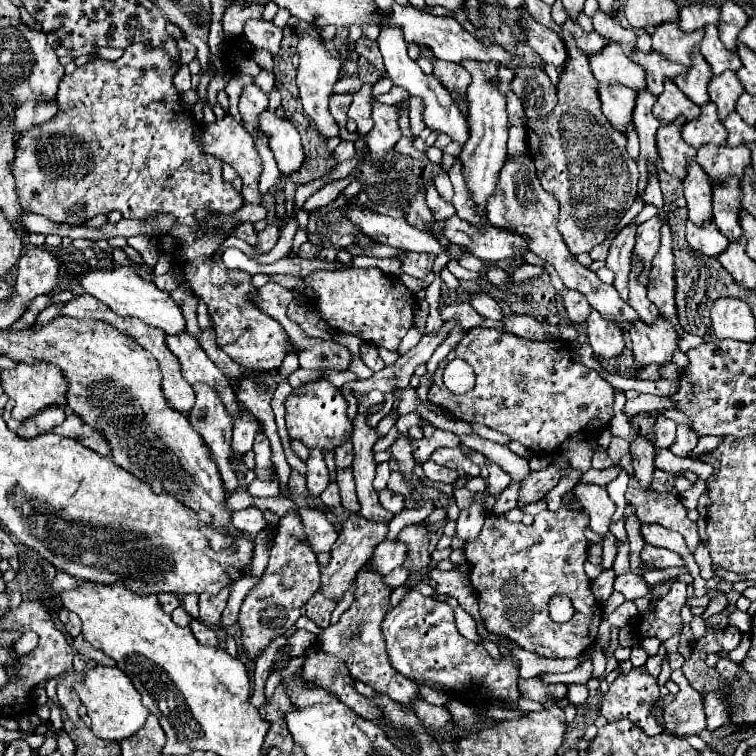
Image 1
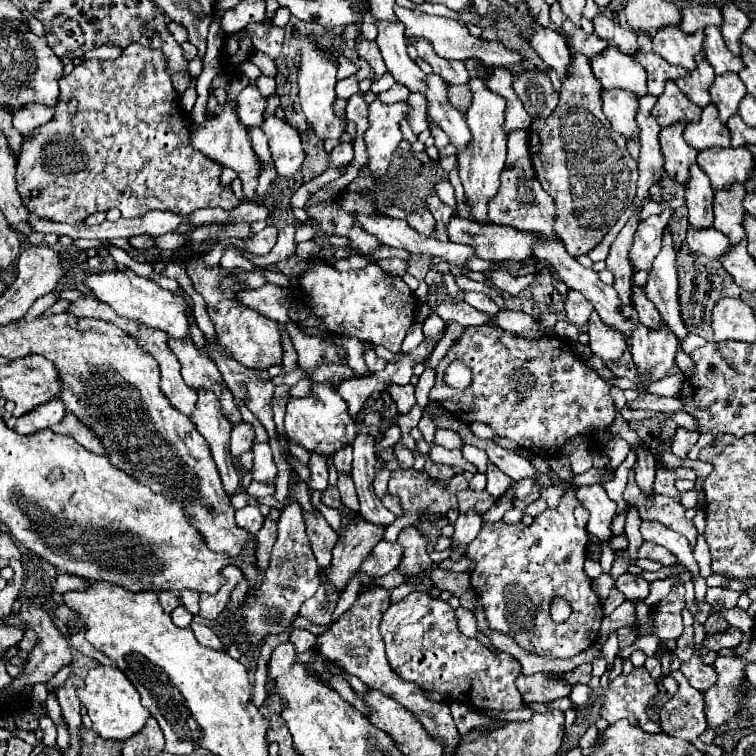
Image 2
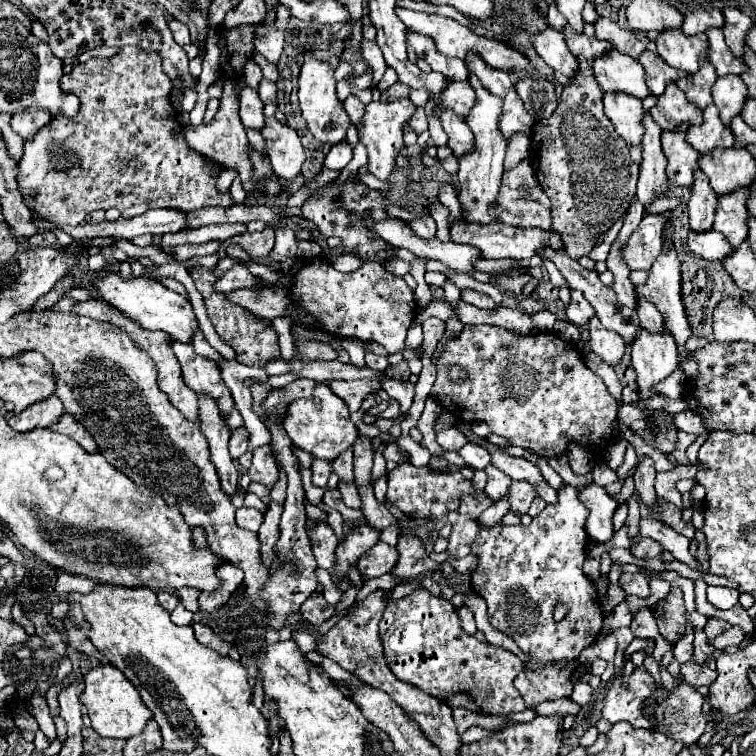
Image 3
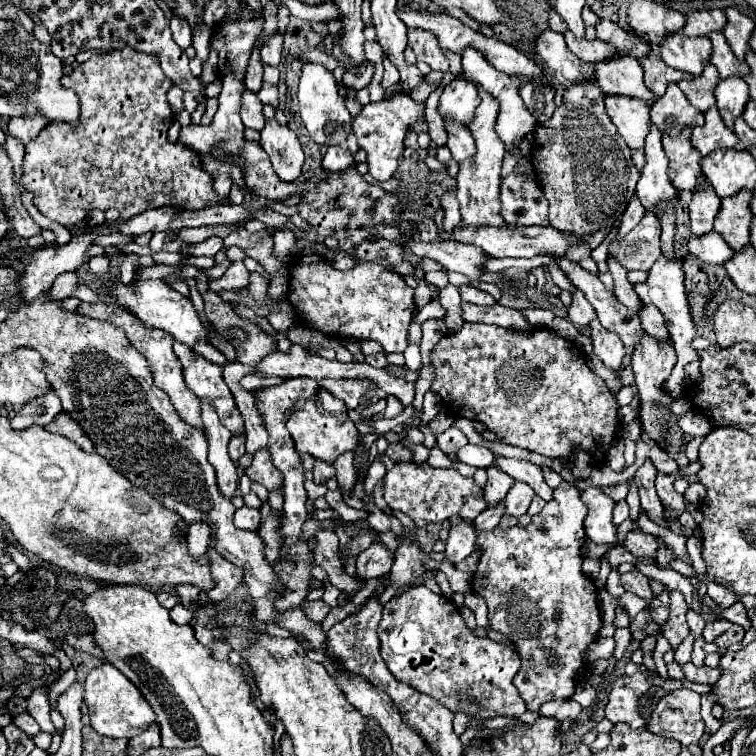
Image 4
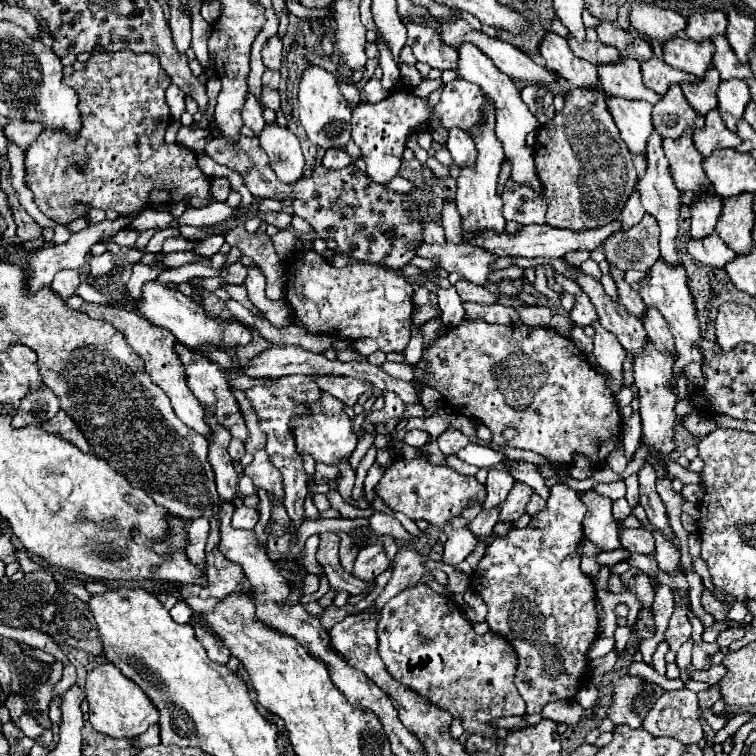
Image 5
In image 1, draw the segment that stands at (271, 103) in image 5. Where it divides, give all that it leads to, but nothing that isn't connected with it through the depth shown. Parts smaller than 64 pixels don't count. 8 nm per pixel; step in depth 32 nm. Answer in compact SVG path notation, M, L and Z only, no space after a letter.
M260 72L260 74L254 78L254 84L256 84L262 92L270 94L270 92L274 90L274 76L268 74L268 72Z

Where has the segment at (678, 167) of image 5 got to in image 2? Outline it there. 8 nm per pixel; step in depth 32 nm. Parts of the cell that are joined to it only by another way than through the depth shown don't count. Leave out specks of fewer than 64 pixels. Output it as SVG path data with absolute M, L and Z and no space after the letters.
M682 120L676 126L662 128L660 132L660 148L666 160L664 170L672 180L676 180L682 186L688 184L690 168L692 164L696 164L696 156L698 156L698 150L688 146L682 136L684 128L686 128L686 122Z

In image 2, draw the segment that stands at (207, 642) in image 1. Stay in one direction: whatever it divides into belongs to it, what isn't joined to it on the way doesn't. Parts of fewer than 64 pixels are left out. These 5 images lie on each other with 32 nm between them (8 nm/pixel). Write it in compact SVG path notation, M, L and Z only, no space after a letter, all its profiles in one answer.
M194 620L190 626L192 626L192 630L194 630L196 640L198 640L202 646L208 646L208 648L216 648L216 650L224 650L224 652L228 652L228 646L222 644L222 640L220 640L220 638L206 626L206 624L200 624L200 622Z

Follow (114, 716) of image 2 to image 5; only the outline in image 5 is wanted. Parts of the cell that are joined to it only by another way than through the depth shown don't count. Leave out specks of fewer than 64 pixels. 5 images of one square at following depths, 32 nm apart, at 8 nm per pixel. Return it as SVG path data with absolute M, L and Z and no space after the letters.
M106 662L102 666L96 666L86 680L86 698L90 702L90 724L96 732L112 736L112 738L136 738L142 732L148 730L148 726L158 724L158 712L156 706L152 704L152 700L148 700L148 696L144 696L142 688L138 688L132 680L128 680L112 662Z

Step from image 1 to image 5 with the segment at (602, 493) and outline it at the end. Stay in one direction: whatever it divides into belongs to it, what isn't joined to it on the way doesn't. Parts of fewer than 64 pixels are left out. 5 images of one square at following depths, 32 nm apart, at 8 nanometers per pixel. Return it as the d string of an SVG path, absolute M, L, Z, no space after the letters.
M588 490L582 494L582 502L588 508L582 522L584 538L590 540L596 548L602 548L604 552L622 548L618 528L612 518L612 500Z

